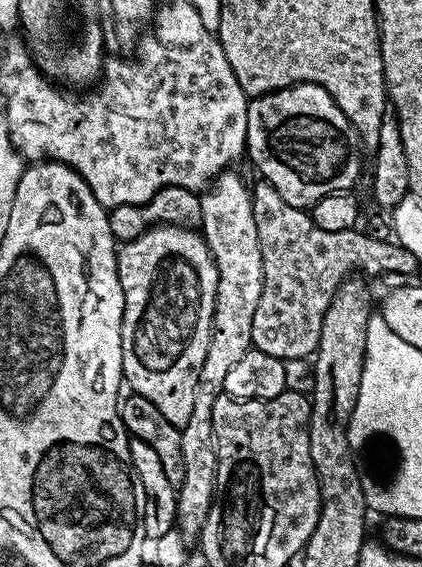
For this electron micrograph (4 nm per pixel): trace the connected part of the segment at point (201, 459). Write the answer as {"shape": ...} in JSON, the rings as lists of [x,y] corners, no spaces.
{"shape":[[[235,171],[222,172],[200,196],[201,232],[216,263],[219,283],[216,285],[212,337],[195,383],[194,408],[191,409],[190,420],[181,430],[184,481],[177,493],[175,527],[186,545],[196,544],[206,527],[217,480],[218,441],[214,429],[214,405],[225,392],[228,370],[244,353],[252,350],[252,322],[263,287],[261,238],[255,225],[252,192],[248,184],[245,185]]]}

